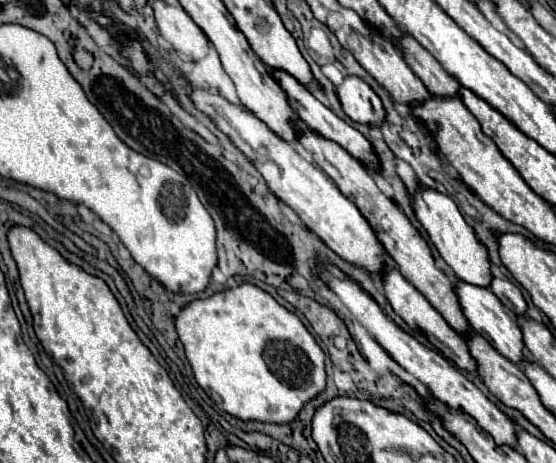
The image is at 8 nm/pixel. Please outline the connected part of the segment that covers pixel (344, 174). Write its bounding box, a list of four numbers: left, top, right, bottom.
[300,119,470,333]

